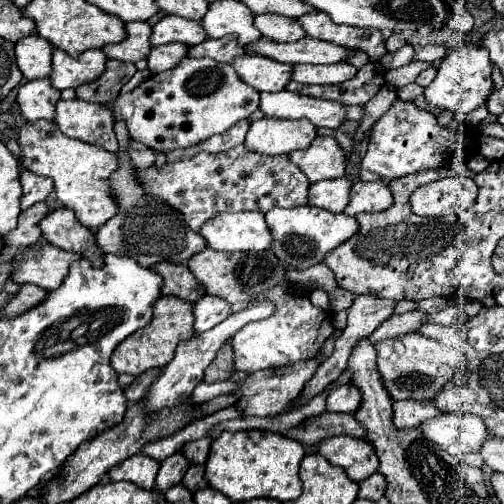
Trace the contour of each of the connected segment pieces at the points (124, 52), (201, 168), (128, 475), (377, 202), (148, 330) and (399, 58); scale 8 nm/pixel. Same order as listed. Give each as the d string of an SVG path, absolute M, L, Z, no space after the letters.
M128 22L126 26L126 38L118 44L108 44L104 46L104 54L108 58L124 60L124 62L136 62L140 58L146 58L150 52L150 24L148 22Z
M236 146L220 154L200 152L188 160L168 162L160 170L150 166L138 172L138 180L146 186L148 194L180 210L186 218L186 224L196 232L206 220L220 212L268 212L274 206L302 206L306 204L310 186L308 178L288 160L288 156L268 158L264 154L248 152L244 146Z
M136 454L124 462L120 462L118 466L114 466L108 476L112 482L116 480L128 480L144 490L152 490L154 488L154 480L158 474L158 462L144 456L144 454Z
M384 180L376 182L354 182L350 190L350 202L344 208L344 214L356 216L358 212L382 212L392 204L392 192Z
M160 296L154 304L152 304L152 322L140 330L136 330L136 334L130 334L124 342L120 342L120 346L116 346L116 350L112 352L110 364L118 374L132 374L138 376L142 372L146 372L148 368L162 368L166 366L172 358L174 358L174 348L180 340L188 340L194 336L194 316L192 316L192 304L184 302L176 296Z
M406 45L396 52L387 52L380 60L387 69L397 69L414 61L415 51L411 45Z

